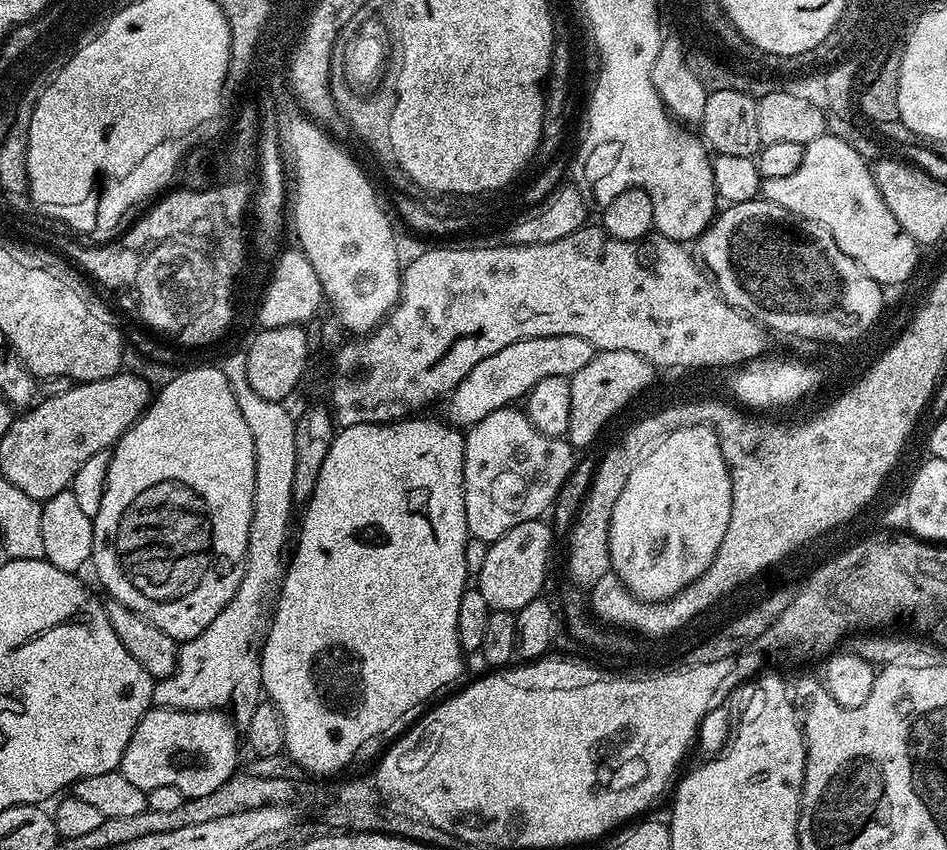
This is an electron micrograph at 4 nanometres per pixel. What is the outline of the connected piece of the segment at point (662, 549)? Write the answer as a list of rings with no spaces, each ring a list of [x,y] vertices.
[[[676,428],[674,433],[676,436],[660,445],[652,456],[646,456],[632,478],[626,480],[625,489],[618,495],[610,514],[611,571],[622,575],[644,597],[666,596],[696,576],[711,560],[728,520],[728,477],[720,462],[715,437],[703,428],[689,429],[687,432],[679,432]]]

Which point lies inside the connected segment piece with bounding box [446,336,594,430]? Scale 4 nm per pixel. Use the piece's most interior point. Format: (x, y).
(497, 382)

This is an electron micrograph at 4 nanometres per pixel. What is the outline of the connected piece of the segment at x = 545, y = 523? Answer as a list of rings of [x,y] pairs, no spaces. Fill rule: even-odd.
[[[547,519],[531,520],[514,526],[502,538],[488,544],[486,562],[478,573],[478,587],[482,598],[486,598],[489,609],[498,612],[520,611],[526,602],[537,599],[548,576],[548,555],[552,552],[553,525]]]

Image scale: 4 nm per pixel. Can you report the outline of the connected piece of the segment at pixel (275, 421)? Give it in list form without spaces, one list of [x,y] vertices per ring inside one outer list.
[[[247,351],[232,352],[224,360],[222,371],[224,380],[230,382],[234,390],[234,398],[238,398],[238,410],[242,410],[242,418],[246,418],[246,426],[250,426],[250,434],[254,438],[254,458],[256,459],[256,477],[254,478],[254,514],[250,522],[250,542],[248,543],[248,561],[244,567],[244,577],[234,594],[234,598],[198,634],[198,638],[190,638],[180,644],[180,653],[174,674],[165,680],[157,680],[152,685],[152,702],[158,708],[173,708],[187,712],[211,712],[223,709],[223,704],[232,703],[240,715],[239,723],[247,726],[250,714],[254,714],[256,705],[262,700],[262,685],[260,683],[260,649],[270,623],[270,609],[274,604],[280,582],[284,579],[286,571],[286,556],[283,556],[284,547],[289,547],[288,531],[293,531],[292,508],[294,501],[295,470],[295,428],[294,416],[284,409],[285,405],[278,400],[267,400],[254,392],[246,378]]]

